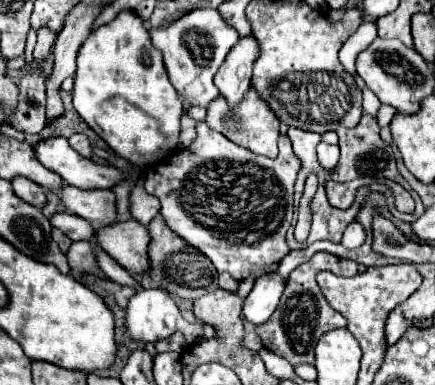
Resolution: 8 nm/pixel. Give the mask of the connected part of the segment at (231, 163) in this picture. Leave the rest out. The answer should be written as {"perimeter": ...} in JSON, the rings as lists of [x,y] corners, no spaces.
{"perimeter":[[[199,122],[197,138],[189,148],[185,148],[183,152],[179,150],[165,162],[147,168],[145,190],[159,198],[161,214],[175,234],[179,234],[191,246],[201,250],[219,272],[229,272],[237,282],[241,282],[249,276],[249,272],[261,270],[289,254],[285,234],[291,226],[295,192],[293,186],[301,162],[291,148],[289,136],[279,136],[278,149],[279,153],[275,160],[253,154],[227,140],[223,134],[211,130],[205,122]]]}

